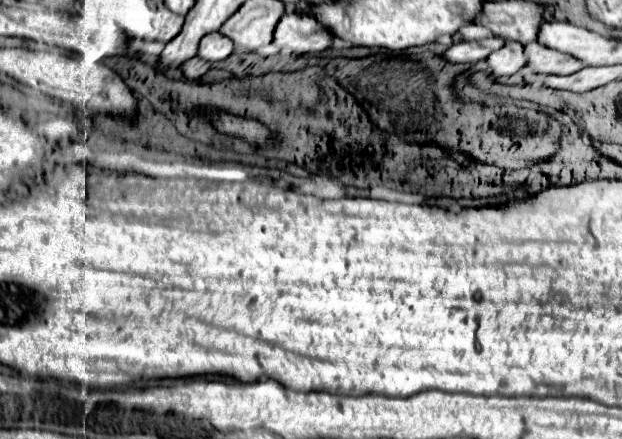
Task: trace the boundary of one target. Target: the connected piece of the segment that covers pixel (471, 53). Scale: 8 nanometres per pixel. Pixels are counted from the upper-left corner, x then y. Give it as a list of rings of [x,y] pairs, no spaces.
[[[488,37],[480,41],[460,41],[454,43],[450,49],[442,53],[442,57],[450,63],[476,63],[480,59],[486,59],[488,53],[494,49],[500,49],[504,41],[500,37]]]

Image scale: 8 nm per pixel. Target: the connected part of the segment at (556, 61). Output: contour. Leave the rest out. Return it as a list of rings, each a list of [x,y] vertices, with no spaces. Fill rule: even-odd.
[[[536,41],[526,45],[524,55],[526,55],[526,67],[530,67],[534,73],[572,75],[584,67],[574,57],[568,57],[566,53],[556,53],[554,49],[542,47]]]

